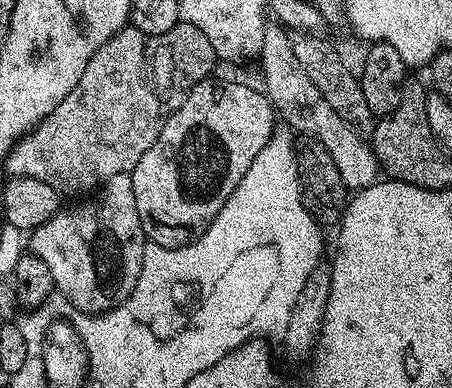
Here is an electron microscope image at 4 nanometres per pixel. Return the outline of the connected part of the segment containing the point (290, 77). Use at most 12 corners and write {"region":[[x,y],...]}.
{"region":[[265,23],[263,91],[293,133],[322,142],[349,190],[376,183],[371,143],[338,118]]}

